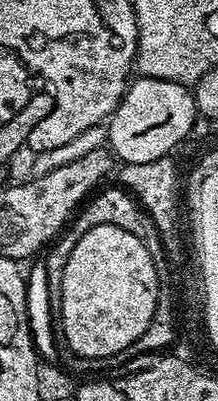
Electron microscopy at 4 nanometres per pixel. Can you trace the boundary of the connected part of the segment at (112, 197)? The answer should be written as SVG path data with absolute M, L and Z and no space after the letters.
M121 186L113 187L103 187L101 190L95 191L77 209L73 219L67 223L66 227L58 233L53 243L49 245L48 251L45 253L45 256L47 256L44 256L44 263L46 266L46 281L48 282L48 296L54 296L54 300L58 300L58 276L64 278L64 266L68 262L68 254L72 254L76 242L80 242L80 238L84 238L84 234L88 234L88 230L96 230L96 226L107 224L108 226L120 226L120 230L128 230L128 234L136 234L143 238L150 238L150 235L155 235L155 226L142 205L125 188Z

